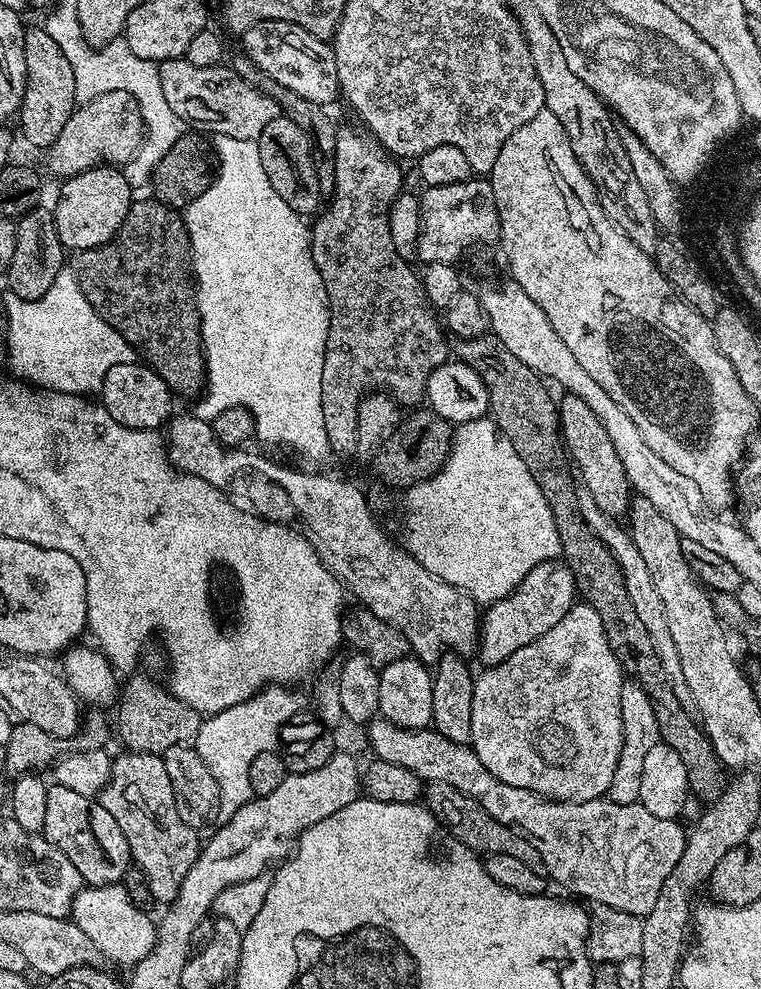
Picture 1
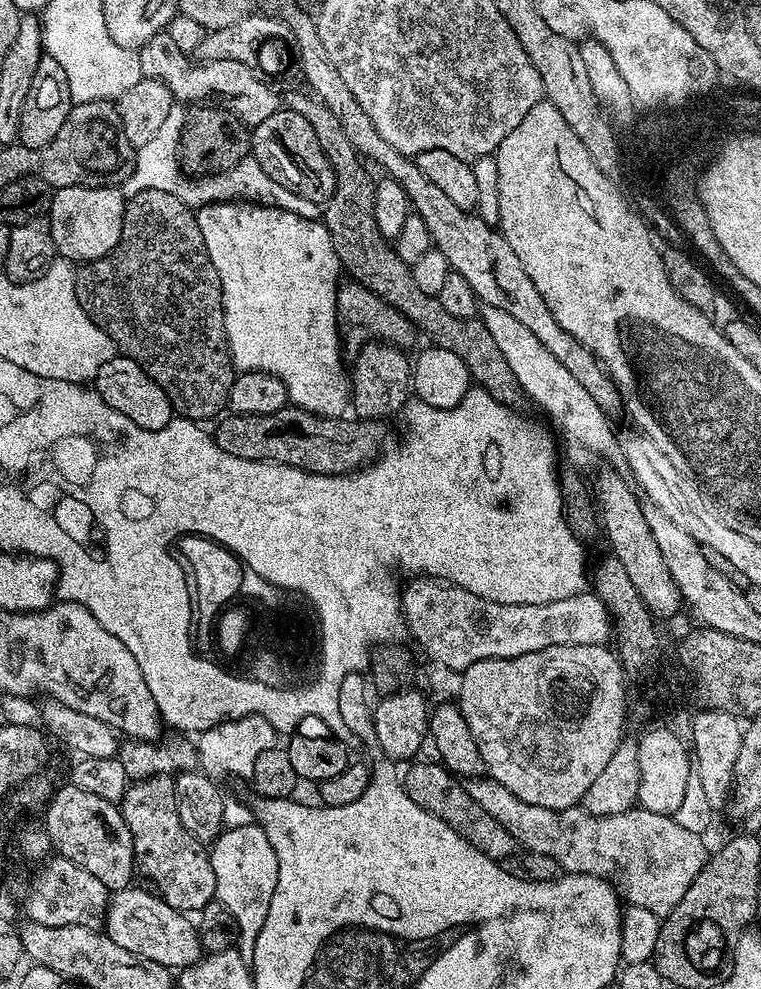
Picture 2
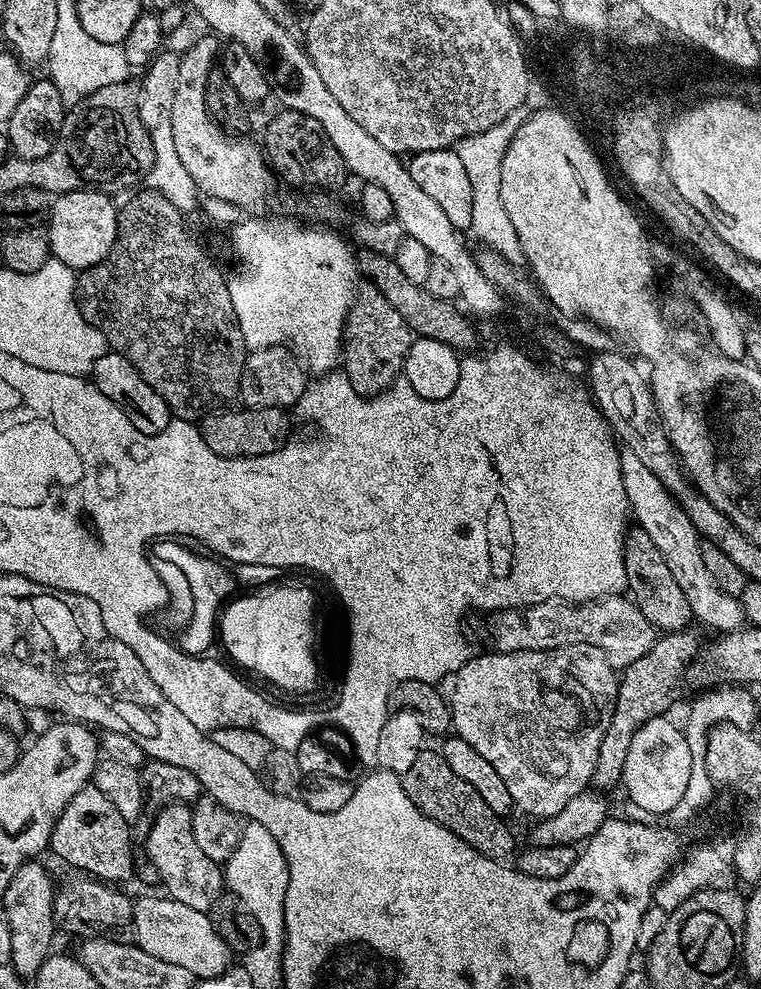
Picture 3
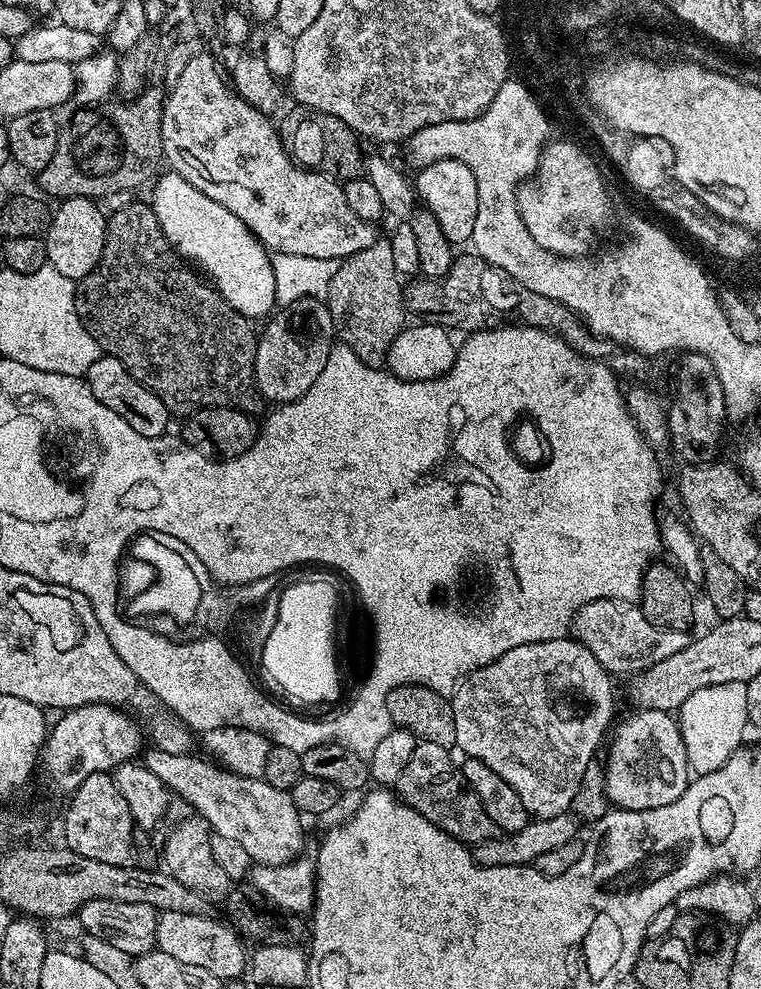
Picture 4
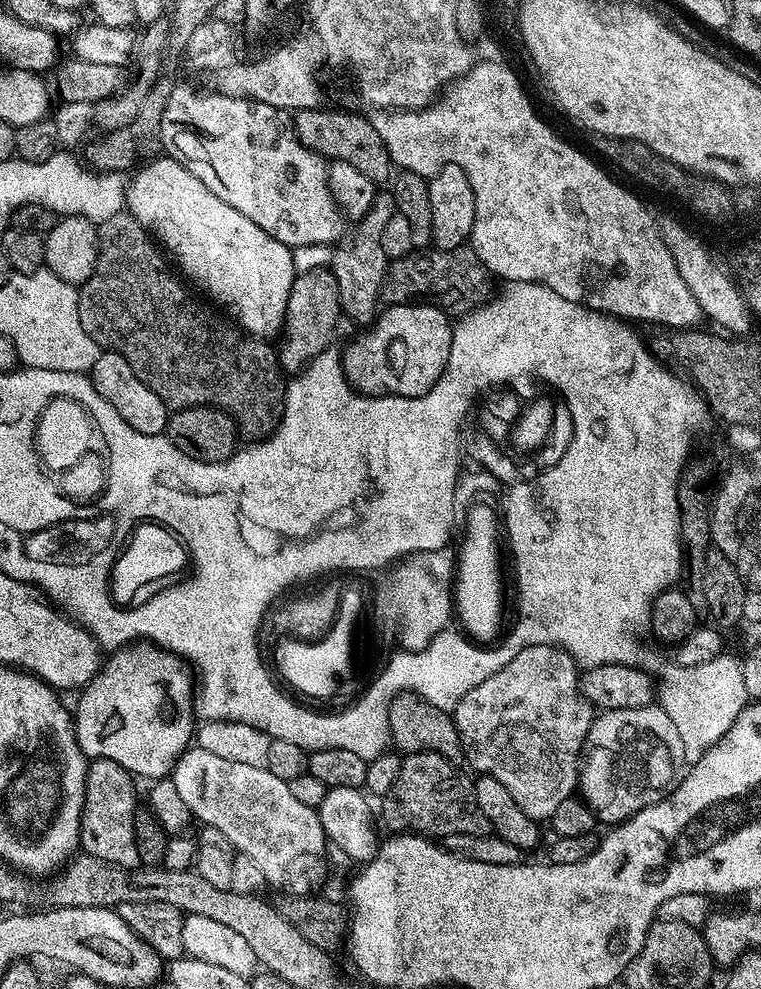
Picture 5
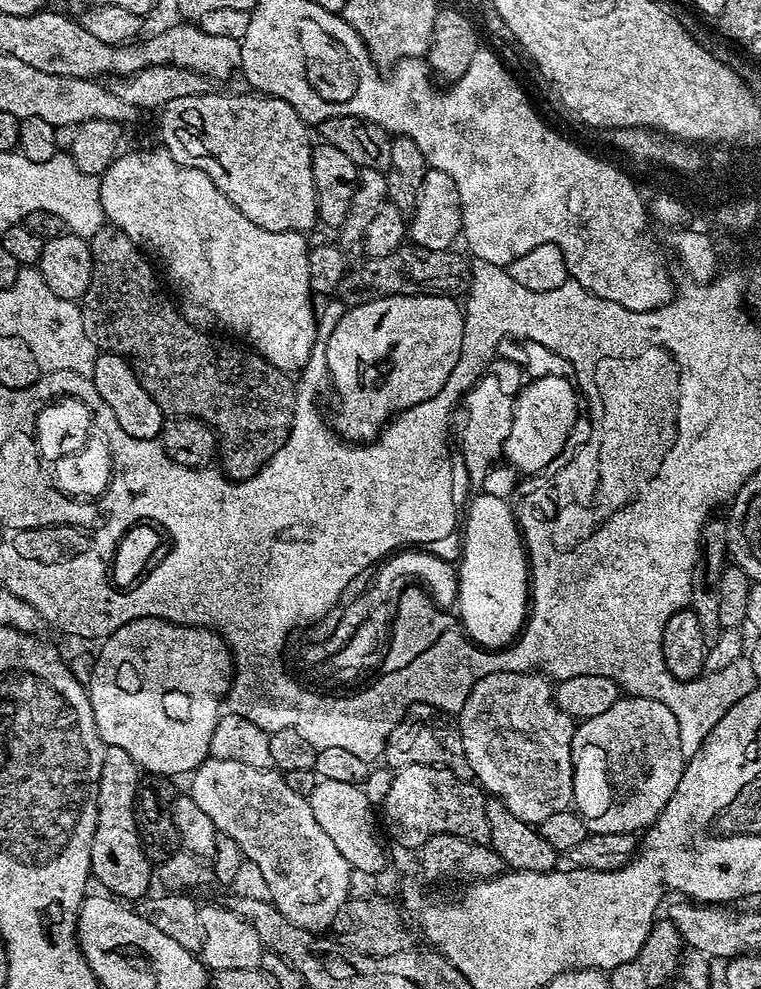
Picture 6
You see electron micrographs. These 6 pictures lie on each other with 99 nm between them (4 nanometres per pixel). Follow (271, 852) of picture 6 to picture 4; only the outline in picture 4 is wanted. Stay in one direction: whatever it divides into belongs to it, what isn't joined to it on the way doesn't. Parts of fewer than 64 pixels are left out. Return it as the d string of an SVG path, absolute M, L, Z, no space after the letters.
M151 751L143 753L142 763L162 778L169 793L186 801L195 815L206 818L215 835L239 842L253 858L260 858L263 852L303 853L305 821L294 806L291 791L270 786L258 776L239 776L207 759L199 760L196 754Z

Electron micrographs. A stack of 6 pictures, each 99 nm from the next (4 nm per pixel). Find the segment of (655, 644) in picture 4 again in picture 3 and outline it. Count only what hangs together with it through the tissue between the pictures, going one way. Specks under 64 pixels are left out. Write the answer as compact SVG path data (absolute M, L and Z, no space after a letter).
M624 594L602 596L580 603L554 599L523 610L507 608L505 612L495 613L491 620L491 647L495 651L521 652L585 644L602 650L602 654L606 654L612 667L617 670L630 666L630 662L638 662L638 658L642 658L642 654L646 654L646 650L650 650L658 639L657 628L642 616L636 603Z

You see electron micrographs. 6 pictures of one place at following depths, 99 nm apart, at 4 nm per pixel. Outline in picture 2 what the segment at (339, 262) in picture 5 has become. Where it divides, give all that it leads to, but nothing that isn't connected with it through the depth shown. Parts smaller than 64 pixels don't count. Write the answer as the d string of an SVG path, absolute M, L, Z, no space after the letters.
M373 342L355 353L356 361L350 364L350 408L364 420L383 421L401 411L410 399L412 364L405 351L394 344Z

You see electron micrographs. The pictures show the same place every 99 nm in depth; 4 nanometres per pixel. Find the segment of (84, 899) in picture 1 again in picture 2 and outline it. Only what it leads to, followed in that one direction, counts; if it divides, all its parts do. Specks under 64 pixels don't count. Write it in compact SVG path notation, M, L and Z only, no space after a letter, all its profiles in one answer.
M129 886L111 893L106 913L106 931L110 939L130 950L130 954L150 958L150 962L158 962L173 970L197 964L202 959L202 939L197 925L185 913L174 910L161 900L155 891L136 887Z

